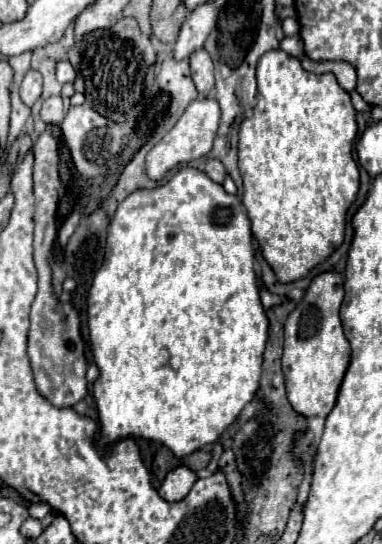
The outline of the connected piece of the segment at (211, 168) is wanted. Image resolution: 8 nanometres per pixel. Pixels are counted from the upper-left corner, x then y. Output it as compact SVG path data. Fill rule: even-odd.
M209 159L209 161L207 161L205 173L207 173L215 183L223 183L223 179L225 179L225 167L223 167L223 163L217 161L217 159Z

